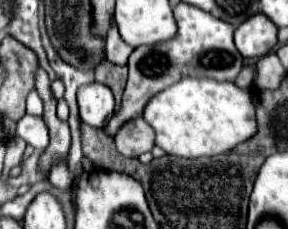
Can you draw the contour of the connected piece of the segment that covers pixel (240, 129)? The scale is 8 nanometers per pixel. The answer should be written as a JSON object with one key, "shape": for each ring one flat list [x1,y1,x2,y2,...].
{"shape":[[182,78,160,94,154,94,144,108,142,118,154,128,156,146,166,154,182,158,216,156,256,134,250,92,240,90,234,82,216,82,212,78]]}

